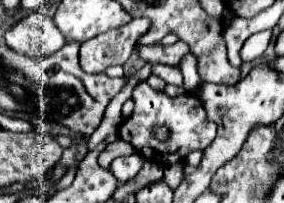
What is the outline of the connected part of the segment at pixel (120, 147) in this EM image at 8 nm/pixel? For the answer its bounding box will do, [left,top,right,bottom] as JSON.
[98,139,135,169]

